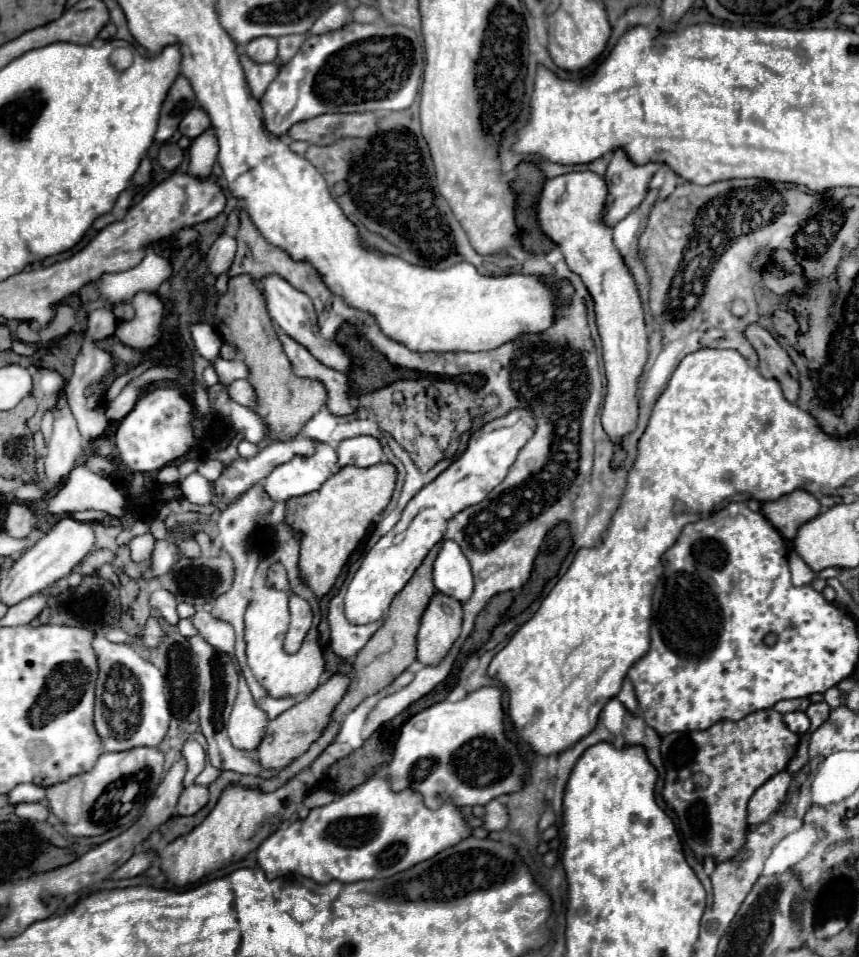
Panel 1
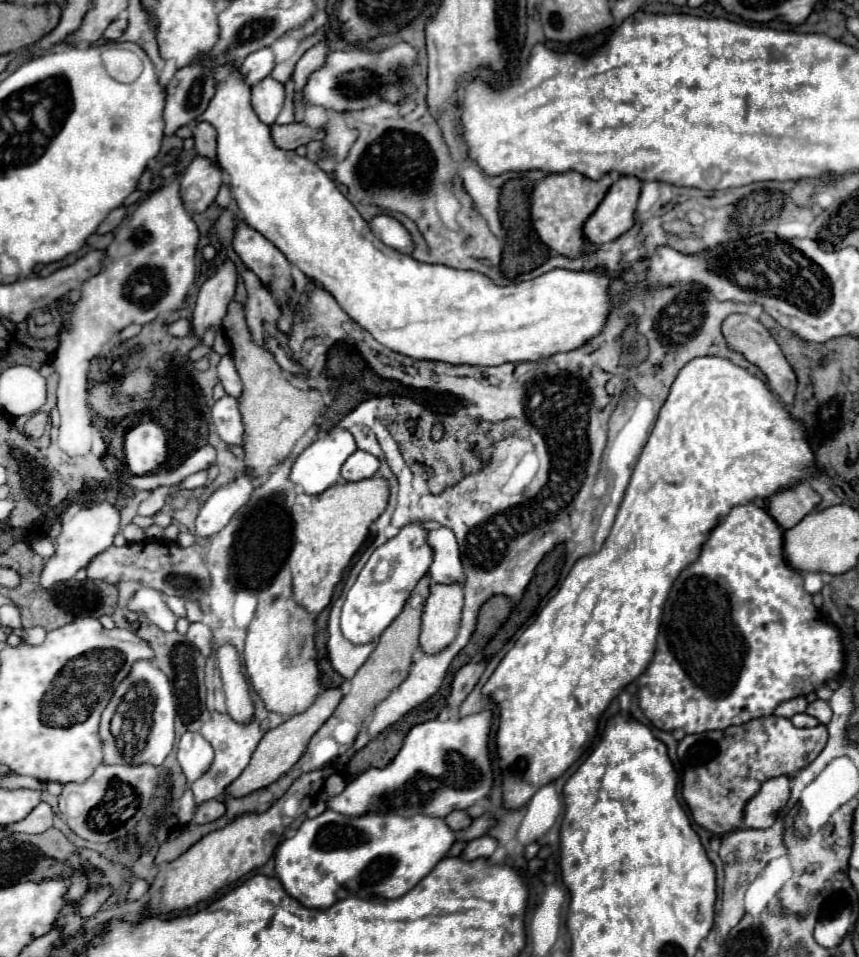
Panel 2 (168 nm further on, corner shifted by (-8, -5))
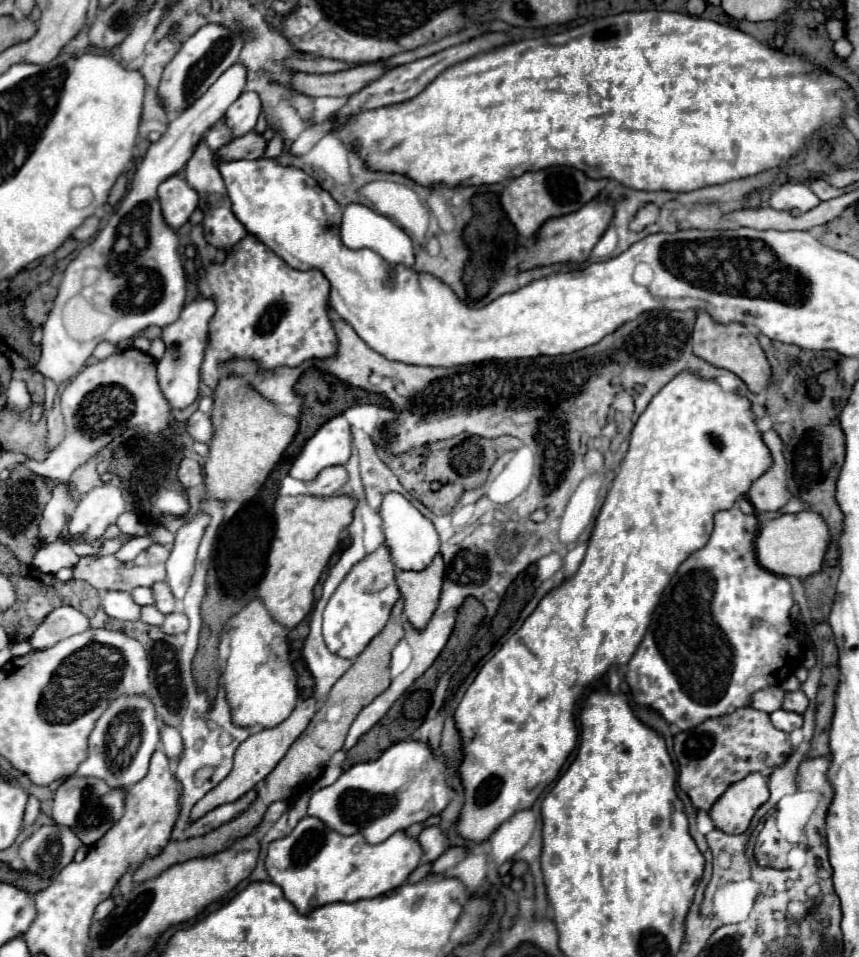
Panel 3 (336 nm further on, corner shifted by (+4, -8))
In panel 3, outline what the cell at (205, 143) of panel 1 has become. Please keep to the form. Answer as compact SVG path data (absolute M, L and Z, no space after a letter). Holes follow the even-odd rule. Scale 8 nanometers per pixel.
M172 176L158 186L158 200L160 200L164 222L172 230L178 230L182 224L188 222L190 214L196 210L198 192L192 190L186 184L186 180Z

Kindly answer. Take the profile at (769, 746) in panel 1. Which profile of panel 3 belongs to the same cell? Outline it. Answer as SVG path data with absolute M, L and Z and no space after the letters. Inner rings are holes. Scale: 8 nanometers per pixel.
M744 706L722 718L708 718L702 726L674 736L674 756L680 766L680 788L686 790L692 804L710 810L726 788L750 772L768 774L792 754L788 734L774 728L768 714Z

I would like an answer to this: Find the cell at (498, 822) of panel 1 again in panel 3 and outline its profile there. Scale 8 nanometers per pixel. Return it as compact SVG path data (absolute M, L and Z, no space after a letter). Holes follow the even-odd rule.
M438 826L424 828L416 840L418 840L418 844L422 846L422 852L424 852L422 854L422 862L434 862L448 848L446 838L444 838L444 834L440 832Z

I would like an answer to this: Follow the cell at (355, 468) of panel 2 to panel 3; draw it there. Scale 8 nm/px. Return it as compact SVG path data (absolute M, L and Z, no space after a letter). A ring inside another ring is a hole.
M330 466L318 474L318 478L306 482L308 494L312 496L334 496L346 482L346 468L344 466Z

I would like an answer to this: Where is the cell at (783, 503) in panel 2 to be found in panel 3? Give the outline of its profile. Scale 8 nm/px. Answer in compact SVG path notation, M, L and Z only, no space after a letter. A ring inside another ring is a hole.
M774 430L762 432L762 440L772 454L772 466L752 482L748 490L748 500L756 508L756 512L774 512L780 510L788 502L786 490L786 460L782 454L782 438Z

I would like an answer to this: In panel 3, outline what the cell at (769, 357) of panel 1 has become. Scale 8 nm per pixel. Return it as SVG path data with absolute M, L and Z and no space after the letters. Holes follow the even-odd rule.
M698 312L698 318L694 322L694 332L692 332L692 348L694 354L706 362L710 362L716 368L724 368L734 372L750 392L758 394L766 390L770 382L770 364L766 360L764 350L760 348L758 340L754 334L748 332L746 326L742 324L716 324L706 312Z

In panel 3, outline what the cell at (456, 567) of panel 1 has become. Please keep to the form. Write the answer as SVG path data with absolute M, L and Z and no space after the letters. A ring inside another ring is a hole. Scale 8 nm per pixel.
M386 492L382 498L382 506L378 510L382 518L382 532L384 532L384 544L390 550L390 558L396 564L398 570L424 570L432 558L440 552L438 534L428 518L420 514L420 510L406 500L398 492Z

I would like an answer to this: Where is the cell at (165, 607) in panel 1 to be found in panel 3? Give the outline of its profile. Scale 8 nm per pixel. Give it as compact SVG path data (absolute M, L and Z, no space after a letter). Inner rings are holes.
M102 592L100 606L110 618L116 620L138 620L140 606L130 598L128 592Z

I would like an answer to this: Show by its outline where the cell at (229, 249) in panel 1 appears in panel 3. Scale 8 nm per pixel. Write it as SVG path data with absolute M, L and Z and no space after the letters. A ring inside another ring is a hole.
M194 298L184 306L180 318L162 328L162 342L166 344L166 354L158 362L158 384L168 400L168 404L176 410L184 410L198 400L198 384L200 384L200 364L204 356L204 348L208 342L208 322L216 312L216 304L210 298Z

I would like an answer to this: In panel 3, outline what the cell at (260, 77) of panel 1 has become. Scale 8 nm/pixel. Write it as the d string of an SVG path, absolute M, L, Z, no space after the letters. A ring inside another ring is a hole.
M242 92L238 96L238 100L232 102L224 114L224 122L226 122L226 126L230 126L232 136L238 138L238 136L252 132L256 126L260 108L262 108L262 102L260 102L258 94Z

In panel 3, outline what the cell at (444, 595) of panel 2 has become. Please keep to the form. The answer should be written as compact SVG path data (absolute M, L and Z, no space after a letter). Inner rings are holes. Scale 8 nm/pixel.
M440 554L434 556L434 562L430 566L426 566L426 570L408 570L408 572L396 570L394 578L396 578L396 586L400 590L400 596L404 600L404 614L416 628L424 628L438 606L438 598L440 598L440 590L442 590L442 574L444 574L444 562L442 562Z

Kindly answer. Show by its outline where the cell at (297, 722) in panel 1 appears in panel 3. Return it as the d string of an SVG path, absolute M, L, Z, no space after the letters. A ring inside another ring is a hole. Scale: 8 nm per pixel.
M308 698L308 700L302 700L294 710L292 714L278 726L274 728L268 728L268 730L260 730L252 736L248 736L236 750L234 754L234 768L232 772L214 788L210 790L210 794L206 794L202 800L198 800L198 806L194 806L194 810L190 812L190 822L196 822L198 818L202 818L204 814L208 814L210 810L222 806L222 804L228 804L228 802L236 802L238 798L242 798L248 790L252 790L256 784L260 784L274 768L276 764L282 760L282 756L288 752L288 748L292 746L292 742L304 732L304 728L308 726L308 722L312 720L316 712L316 700L314 698Z

